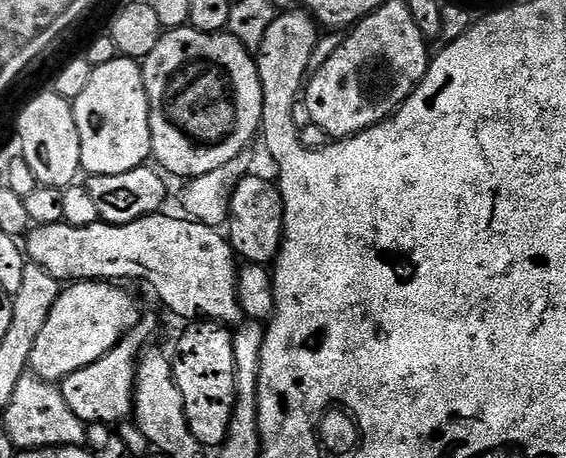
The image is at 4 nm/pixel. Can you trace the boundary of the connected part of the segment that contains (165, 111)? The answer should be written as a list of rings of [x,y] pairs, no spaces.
[[[190,25],[177,27],[159,36],[153,53],[142,60],[141,66],[145,93],[149,97],[151,154],[168,176],[180,175],[183,181],[190,181],[198,175],[213,173],[213,169],[221,169],[225,161],[233,161],[233,157],[244,154],[251,138],[260,134],[263,101],[256,60],[234,36],[201,33]]]

